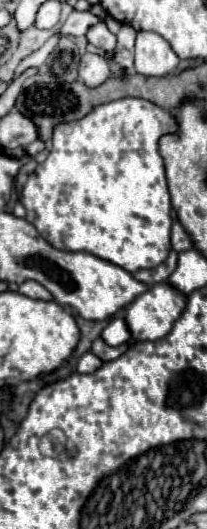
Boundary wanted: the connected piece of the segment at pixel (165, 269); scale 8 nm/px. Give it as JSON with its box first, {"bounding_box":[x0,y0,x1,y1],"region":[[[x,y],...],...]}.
{"bounding_box":[133,250,177,280],"region":[[[171,250],[169,258],[163,264],[159,264],[153,270],[137,270],[133,276],[137,280],[167,280],[171,276],[171,272],[175,270],[175,266],[177,266],[177,252]]]}

